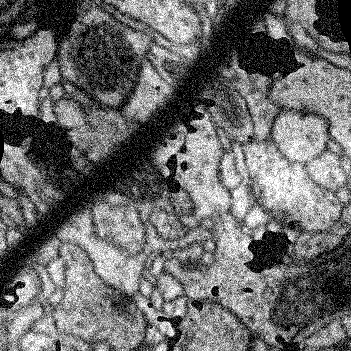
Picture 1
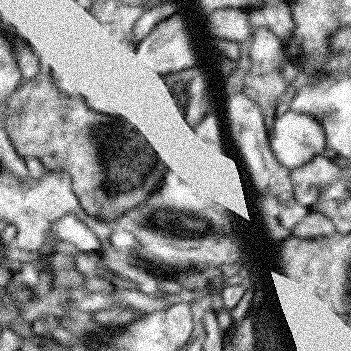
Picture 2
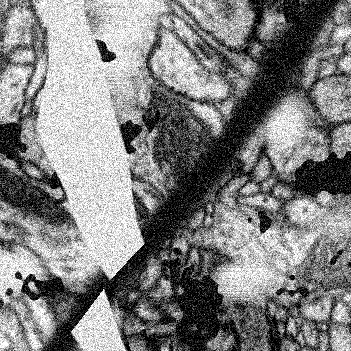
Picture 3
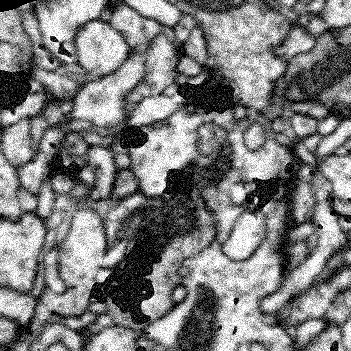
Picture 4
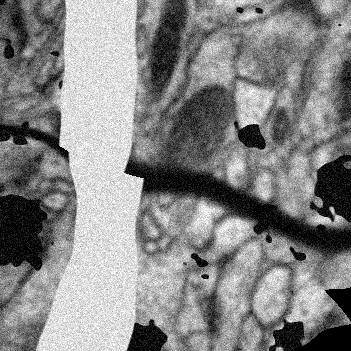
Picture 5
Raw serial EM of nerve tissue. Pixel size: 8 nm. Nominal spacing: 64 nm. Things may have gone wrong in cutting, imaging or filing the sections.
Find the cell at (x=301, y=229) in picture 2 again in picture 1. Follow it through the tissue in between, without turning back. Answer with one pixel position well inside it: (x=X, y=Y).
(x=310, y=246)

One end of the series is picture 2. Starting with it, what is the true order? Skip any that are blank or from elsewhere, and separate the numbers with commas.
2, 4, 3, 5, 1

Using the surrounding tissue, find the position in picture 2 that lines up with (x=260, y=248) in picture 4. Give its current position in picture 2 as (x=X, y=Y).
(x=61, y=244)

